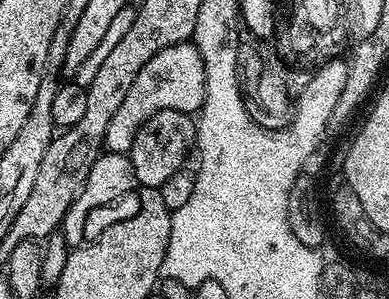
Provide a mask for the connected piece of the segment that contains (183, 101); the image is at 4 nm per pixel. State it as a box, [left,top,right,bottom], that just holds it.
[105,43,205,152]

